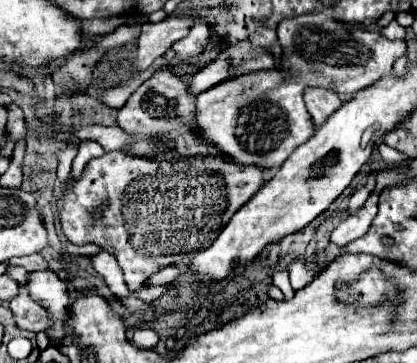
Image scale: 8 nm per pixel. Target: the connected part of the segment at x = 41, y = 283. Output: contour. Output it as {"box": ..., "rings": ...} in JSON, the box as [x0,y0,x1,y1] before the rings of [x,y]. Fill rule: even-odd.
{"box":[27,270,69,346],"rings":[[[51,270],[31,272],[31,282],[27,284],[29,294],[35,302],[39,302],[51,314],[51,328],[45,330],[49,342],[53,346],[61,346],[67,336],[65,324],[69,318],[69,294],[67,284]]]}

